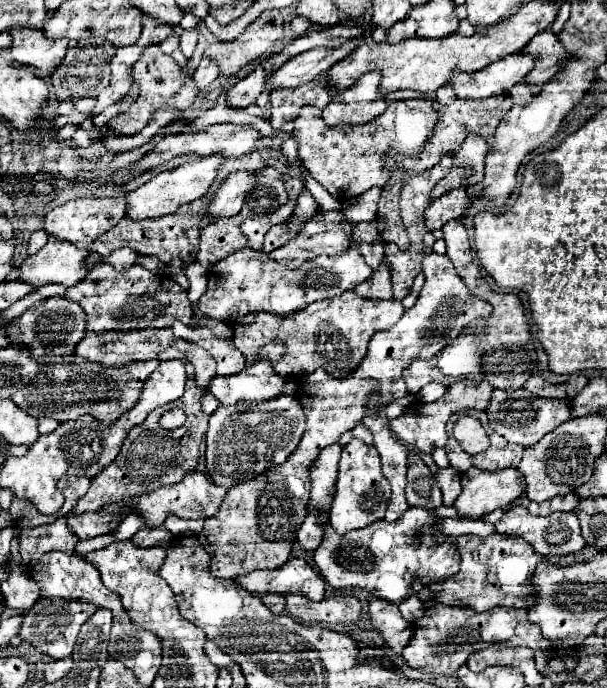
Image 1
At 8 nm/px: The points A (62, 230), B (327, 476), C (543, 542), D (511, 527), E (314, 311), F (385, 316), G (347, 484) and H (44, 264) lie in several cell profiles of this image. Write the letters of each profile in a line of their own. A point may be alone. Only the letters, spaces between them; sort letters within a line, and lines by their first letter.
A
B
C D
E F
G
H

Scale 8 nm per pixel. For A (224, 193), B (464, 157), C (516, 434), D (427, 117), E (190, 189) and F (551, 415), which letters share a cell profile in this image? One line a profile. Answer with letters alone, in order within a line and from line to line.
A
B
C F
D
E

